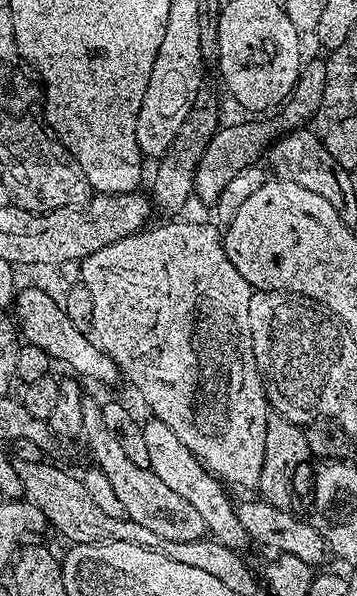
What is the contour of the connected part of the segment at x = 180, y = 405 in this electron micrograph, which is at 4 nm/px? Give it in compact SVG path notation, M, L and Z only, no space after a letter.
M164 223L161 227L154 225L94 253L79 264L78 270L80 270L81 277L79 278L82 283L93 293L95 342L114 360L123 376L127 376L140 390L141 397L148 402L148 407L152 410L151 414L166 425L170 425L170 429L174 429L174 433L182 437L182 441L203 461L205 467L227 484L237 483L240 487L256 487L260 483L261 486L268 463L270 424L268 424L267 411L270 411L270 404L266 380L263 371L260 370L260 360L256 357L252 340L250 301L254 289L236 268L236 260L226 246L225 236L223 234L220 236L219 229L212 223Z

